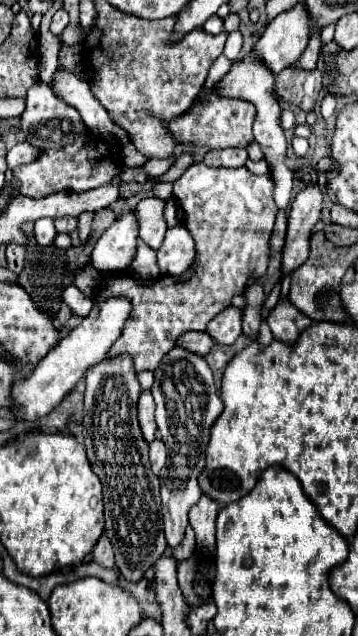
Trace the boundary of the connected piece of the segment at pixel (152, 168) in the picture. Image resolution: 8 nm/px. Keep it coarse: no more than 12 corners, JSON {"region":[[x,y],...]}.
{"region":[[172,155],[150,159],[144,169],[148,175],[164,175],[174,165]]}

